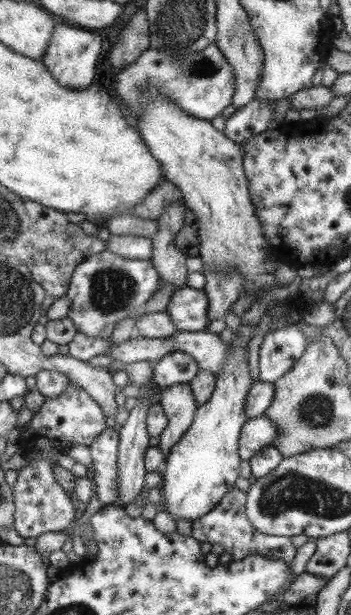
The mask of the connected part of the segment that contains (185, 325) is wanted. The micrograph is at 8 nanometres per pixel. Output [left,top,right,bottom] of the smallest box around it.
[164,285,208,332]

